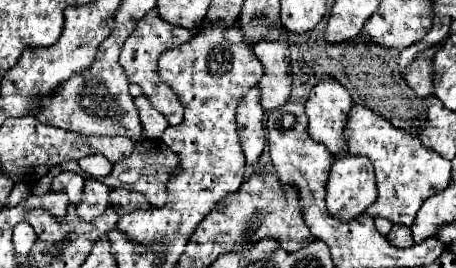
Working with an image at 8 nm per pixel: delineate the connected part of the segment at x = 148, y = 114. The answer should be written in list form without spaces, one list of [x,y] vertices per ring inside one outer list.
[[[137,96],[135,106],[139,110],[139,118],[143,124],[143,136],[157,140],[163,134],[163,130],[169,126],[167,120],[149,104],[149,100],[145,96]]]

